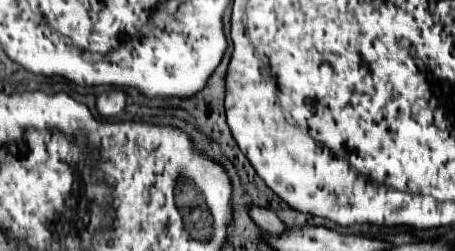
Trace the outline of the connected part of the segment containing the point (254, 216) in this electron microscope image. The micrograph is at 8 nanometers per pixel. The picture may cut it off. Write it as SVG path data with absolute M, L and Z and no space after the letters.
M252 205L252 207L248 207L248 215L250 215L250 219L252 219L262 231L268 231L268 233L280 233L280 231L284 231L282 221L280 221L280 219L276 217L276 213L270 211L270 209Z

